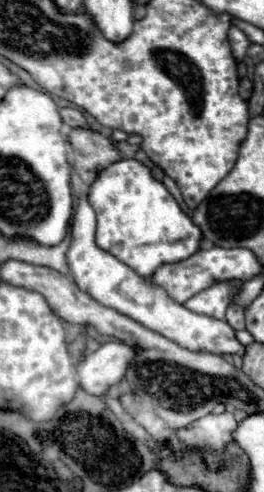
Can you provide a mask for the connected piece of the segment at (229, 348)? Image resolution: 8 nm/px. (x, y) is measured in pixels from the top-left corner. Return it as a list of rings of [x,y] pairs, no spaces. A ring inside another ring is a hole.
[[[83,194],[79,200],[79,206],[75,208],[73,224],[73,242],[67,252],[69,270],[73,274],[75,284],[93,296],[99,304],[115,308],[117,312],[133,318],[135,322],[147,326],[153,332],[159,332],[161,336],[177,342],[179,346],[193,350],[193,352],[209,352],[217,356],[243,356],[245,346],[235,338],[235,330],[225,320],[215,320],[209,316],[195,314],[187,310],[183,304],[175,304],[163,288],[155,288],[147,284],[139,274],[135,274],[127,264],[119,262],[109,252],[101,250],[95,244],[95,212],[87,202],[87,196]]]

